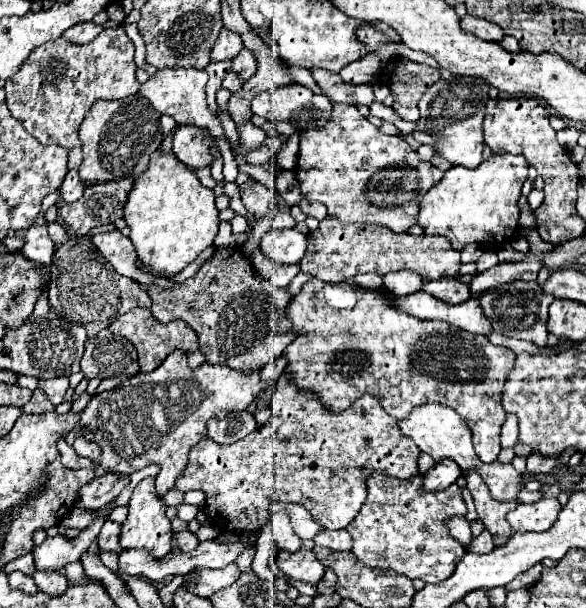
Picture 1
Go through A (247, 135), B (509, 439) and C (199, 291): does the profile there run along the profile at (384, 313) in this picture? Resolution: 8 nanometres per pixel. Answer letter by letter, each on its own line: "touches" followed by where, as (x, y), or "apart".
A: apart
B: touches (500, 432)
C: touches (291, 325)

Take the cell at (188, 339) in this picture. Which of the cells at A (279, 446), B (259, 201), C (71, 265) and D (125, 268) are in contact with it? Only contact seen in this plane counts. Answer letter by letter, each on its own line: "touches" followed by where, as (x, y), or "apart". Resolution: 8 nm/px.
A: apart
B: apart
C: touches (128, 311)
D: apart

